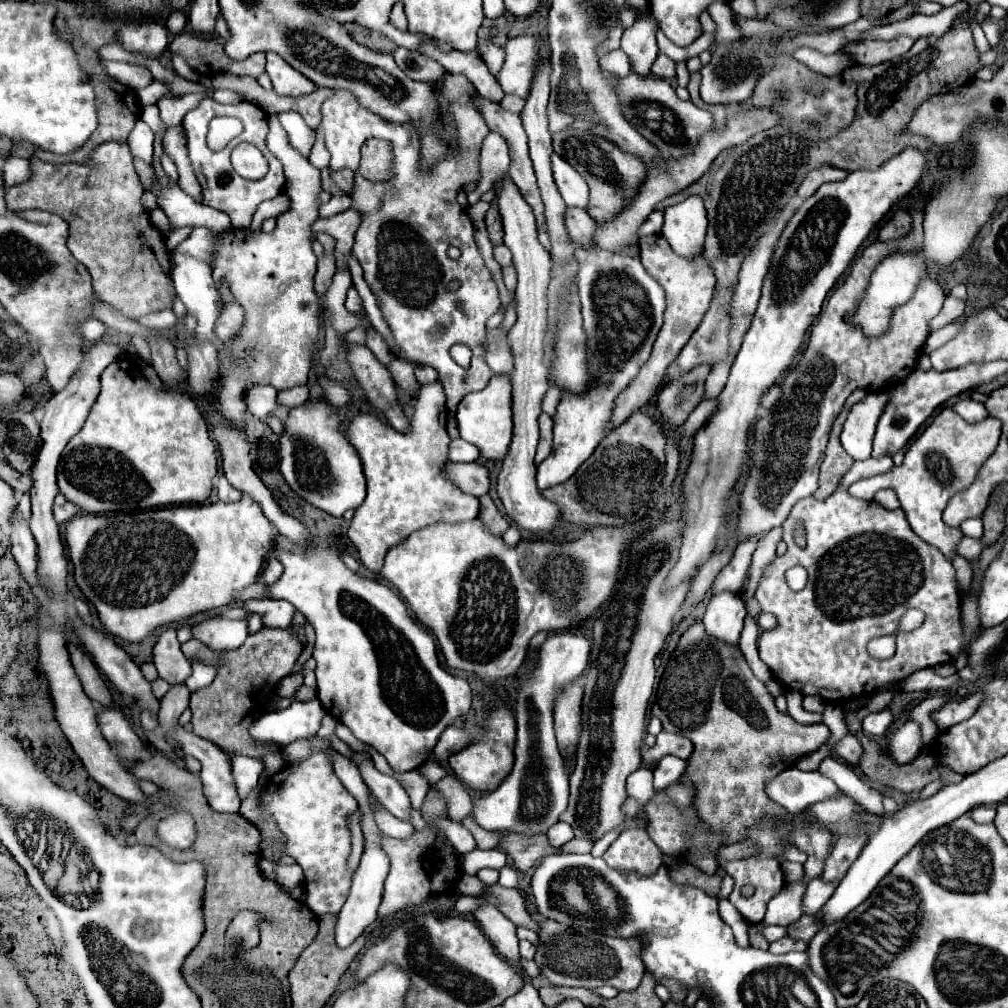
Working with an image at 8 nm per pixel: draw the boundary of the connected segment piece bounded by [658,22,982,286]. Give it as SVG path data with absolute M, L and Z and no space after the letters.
M958 22L942 36L918 38L900 58L870 68L848 68L844 78L856 84L858 106L856 120L846 130L826 140L820 138L820 130L810 122L780 124L758 132L746 140L746 144L728 148L726 160L722 152L698 184L692 184L678 196L666 198L658 204L658 210L684 200L688 194L702 196L708 212L704 256L714 268L718 280L716 286L734 284L740 264L746 252L750 252L750 244L754 244L754 240L764 232L766 224L778 214L780 206L796 194L808 172L822 166L852 172L862 166L862 160L888 160L908 146L928 152L932 142L908 132L908 124L916 108L934 94L950 92L962 84L968 84L978 68L982 68L982 64L974 48L972 30L966 22Z

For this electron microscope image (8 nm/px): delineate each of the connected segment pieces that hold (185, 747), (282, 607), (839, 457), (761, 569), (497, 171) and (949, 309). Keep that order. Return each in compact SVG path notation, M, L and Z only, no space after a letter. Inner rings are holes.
M174 726L170 728L170 734L168 734L172 740L178 742L178 746L182 748L184 754L188 756L194 756L200 764L202 764L202 770L200 770L200 780L202 780L202 786L204 786L204 796L208 800L208 804L216 810L216 812L238 812L240 808L240 798L236 794L236 788L234 788L234 780L232 780L232 774L230 774L230 762L228 762L228 756L210 740L204 740L200 736L196 736L194 732L188 732L184 726Z
M246 600L242 606L254 614L260 614L266 628L288 628L296 612L294 606L284 600Z
M856 388L850 398L846 400L844 404L844 410L838 414L838 418L834 420L834 426L832 426L832 432L830 432L830 442L828 442L828 450L824 454L824 460L820 464L820 478L818 478L818 490L814 492L814 498L816 500L822 500L822 498L828 498L834 488L838 488L838 482L840 482L840 476L846 474L852 466L852 458L850 454L842 448L840 444L840 432L842 432L842 424L850 412L850 408L860 402L868 392L864 388Z
M774 528L770 530L760 542L758 542L758 548L752 556L752 564L748 568L748 574L746 574L746 580L744 580L744 586L740 590L740 596L744 602L752 600L754 598L754 592L758 588L758 583L762 580L766 568L774 562L776 558L776 544L782 540L782 528Z
M490 131L480 151L482 179L474 191L467 192L469 205L480 201L482 194L494 188L495 183L508 175L510 167L509 148L506 141L496 132Z
M948 296L948 298L944 300L944 306L942 306L940 314L938 314L936 318L932 318L932 320L930 320L928 334L932 334L932 332L936 332L936 330L944 328L946 324L950 324L950 322L954 322L954 320L962 318L962 310L964 310L964 302L958 302L958 300L954 300L952 296Z

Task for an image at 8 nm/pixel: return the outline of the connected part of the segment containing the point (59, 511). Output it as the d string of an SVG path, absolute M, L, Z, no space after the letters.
M66 502L64 506L54 506L54 520L58 524L62 524L64 520L70 520L76 512L78 512L78 508L74 504L70 504L70 502Z

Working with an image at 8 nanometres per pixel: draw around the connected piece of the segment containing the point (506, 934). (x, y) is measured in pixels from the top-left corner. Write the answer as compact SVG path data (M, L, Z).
M482 898L482 902L480 902L480 906L472 912L472 916L478 920L478 926L482 928L482 932L488 936L488 940L496 946L496 950L508 960L508 964L512 964L512 966L516 966L518 970L522 970L522 966L520 966L520 954L518 954L518 938L516 938L516 926L494 906L494 904L490 904L486 898Z

